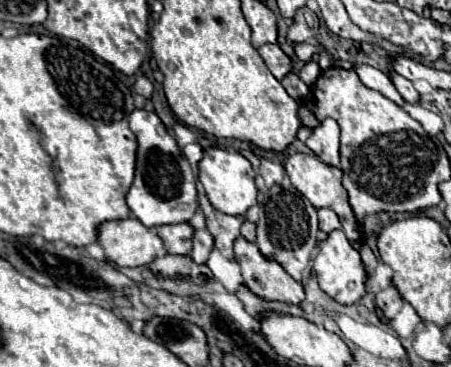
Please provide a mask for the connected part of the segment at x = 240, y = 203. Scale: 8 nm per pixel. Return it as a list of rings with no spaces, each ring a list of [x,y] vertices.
[[[210,147],[204,151],[204,159],[200,161],[200,181],[206,189],[210,203],[224,215],[246,215],[246,211],[256,205],[256,183],[254,183],[254,169],[246,157],[240,153],[230,153],[218,147]]]

